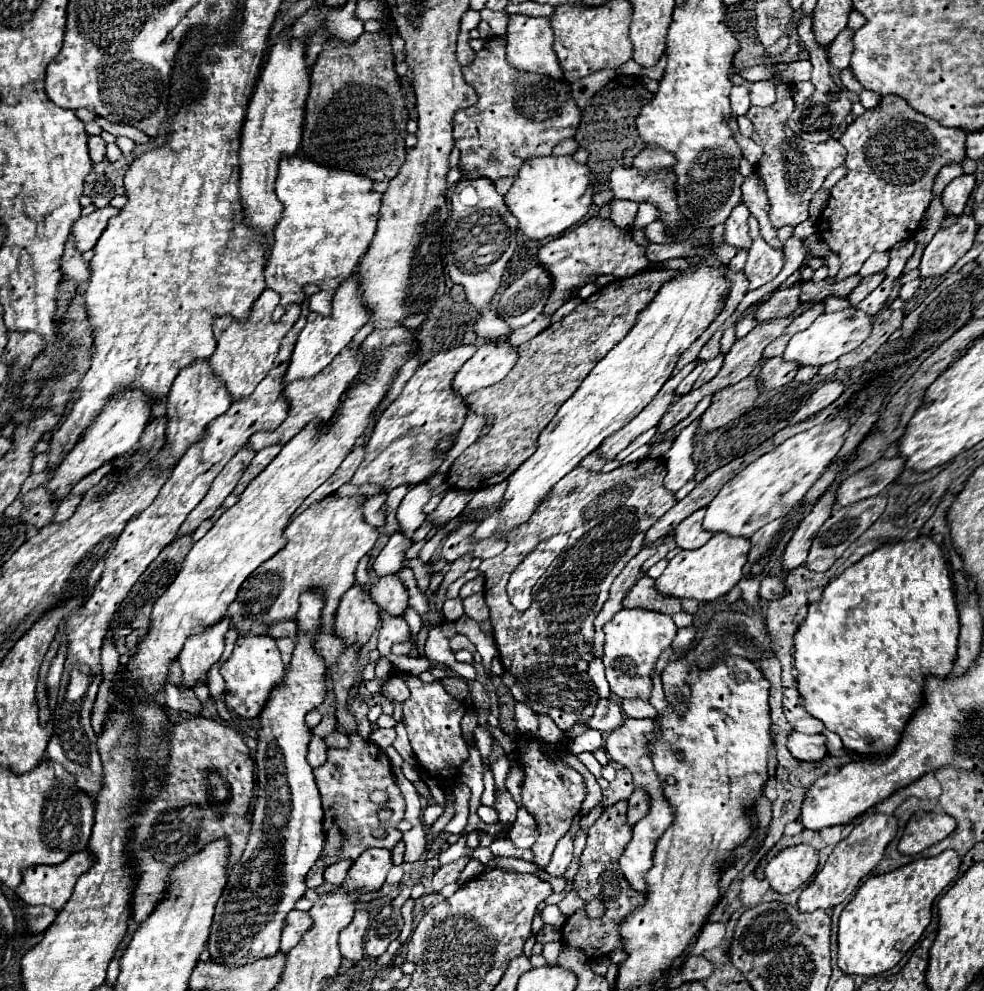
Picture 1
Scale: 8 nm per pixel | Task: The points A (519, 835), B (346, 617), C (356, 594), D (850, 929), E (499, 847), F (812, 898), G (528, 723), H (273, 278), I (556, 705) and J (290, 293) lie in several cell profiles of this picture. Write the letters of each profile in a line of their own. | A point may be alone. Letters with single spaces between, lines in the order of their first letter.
A
B C
D
E
F
G
H J
I

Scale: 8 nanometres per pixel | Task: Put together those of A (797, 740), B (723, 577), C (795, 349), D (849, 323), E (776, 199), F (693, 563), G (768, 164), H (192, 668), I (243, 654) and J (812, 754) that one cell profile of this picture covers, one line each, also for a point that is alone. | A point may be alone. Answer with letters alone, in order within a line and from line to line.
A J
B F
C D
E G
H
I

